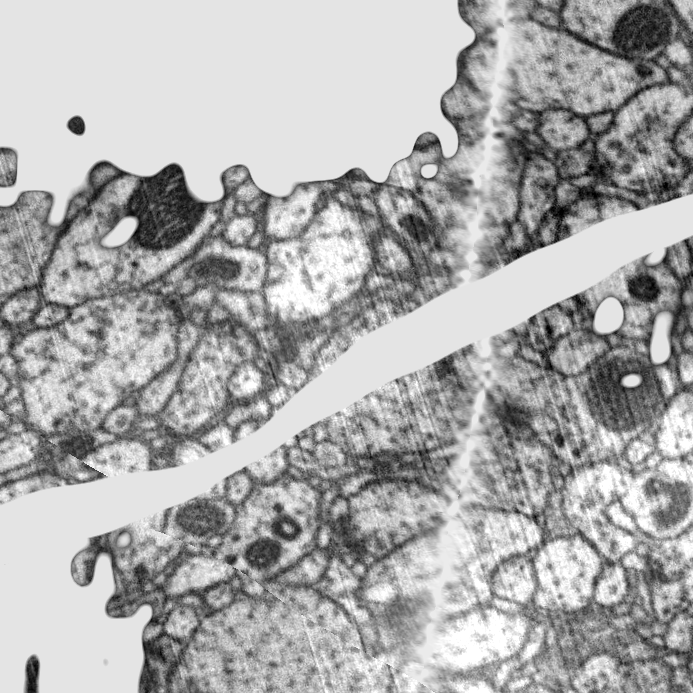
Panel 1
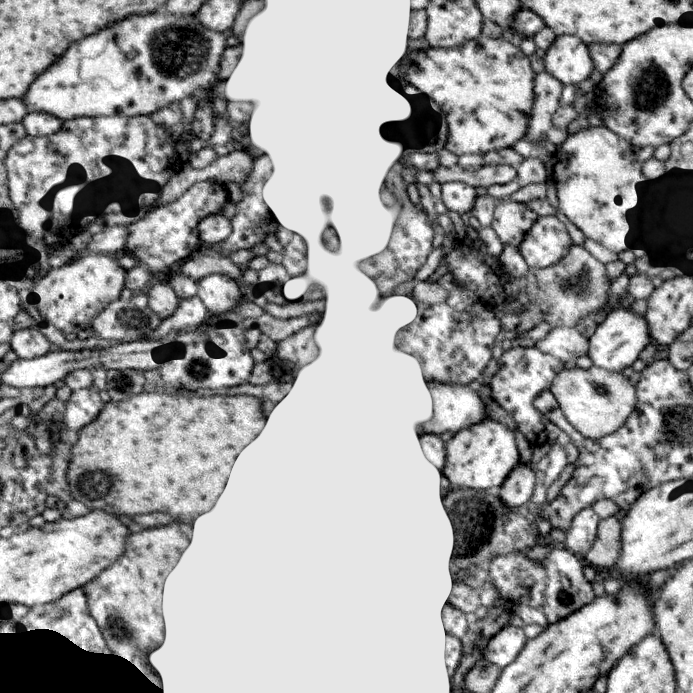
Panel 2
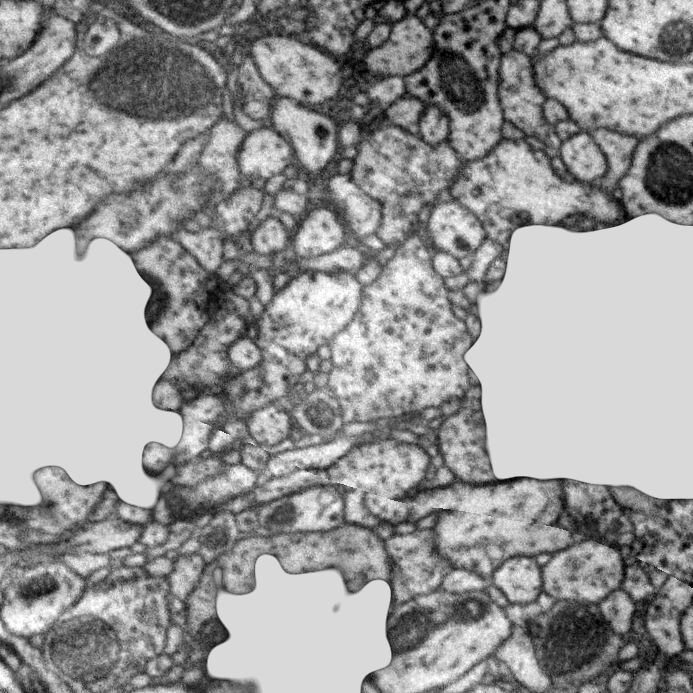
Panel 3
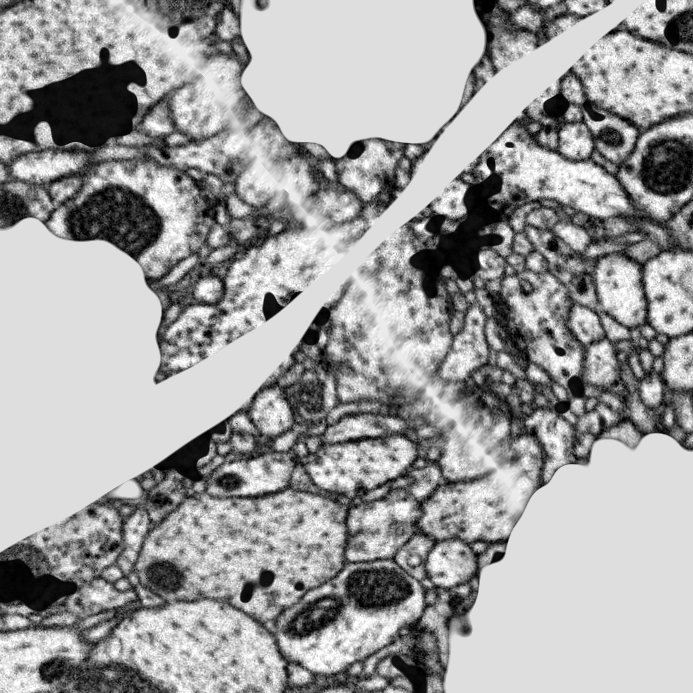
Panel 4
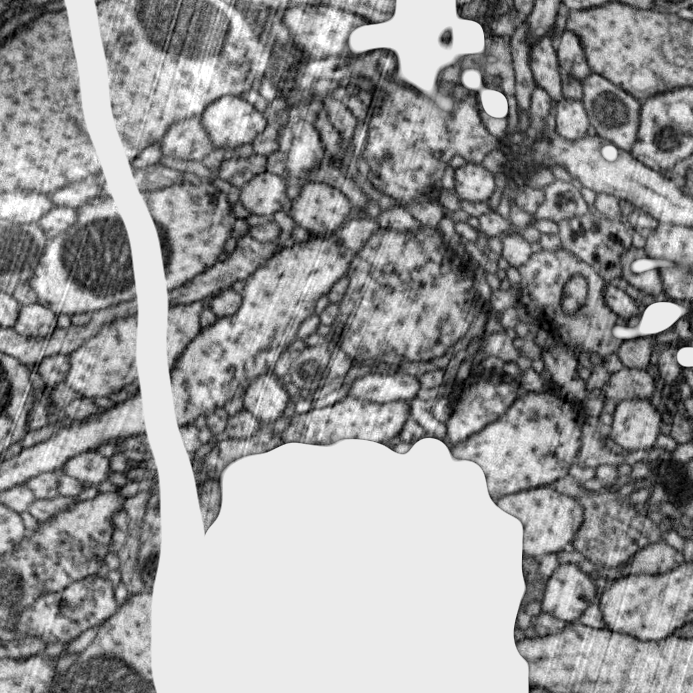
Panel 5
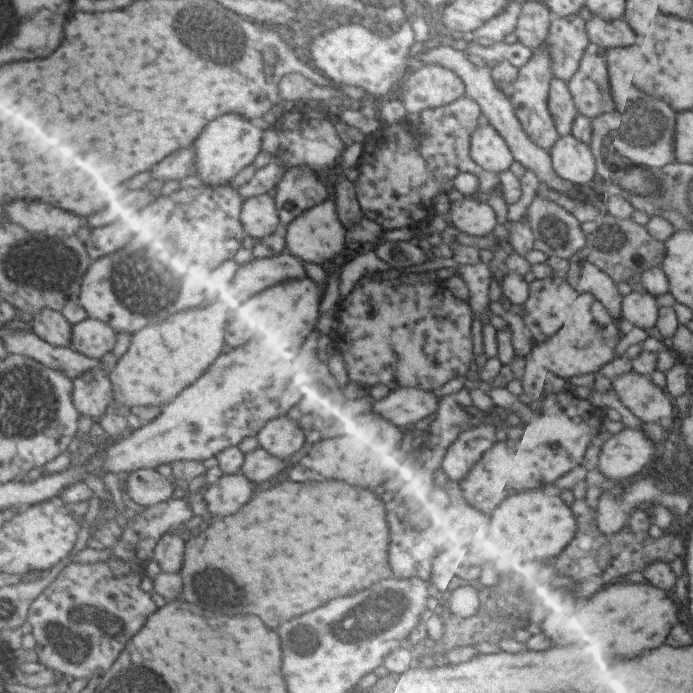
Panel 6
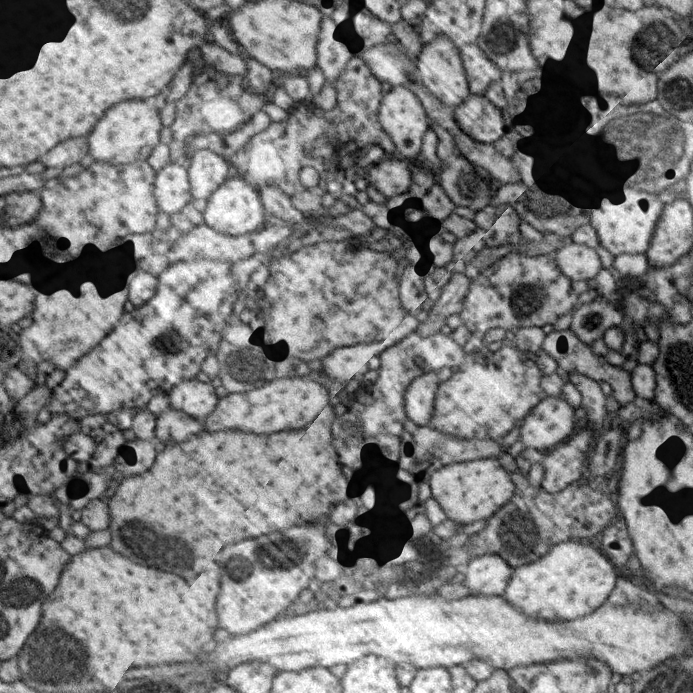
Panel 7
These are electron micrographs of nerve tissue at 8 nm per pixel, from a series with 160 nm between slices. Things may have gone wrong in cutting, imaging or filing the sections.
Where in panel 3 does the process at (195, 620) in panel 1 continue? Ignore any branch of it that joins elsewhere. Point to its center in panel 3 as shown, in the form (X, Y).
(188, 570)

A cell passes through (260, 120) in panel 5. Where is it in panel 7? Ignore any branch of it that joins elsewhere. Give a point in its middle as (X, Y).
(130, 133)

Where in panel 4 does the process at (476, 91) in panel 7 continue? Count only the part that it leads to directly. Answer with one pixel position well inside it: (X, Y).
(513, 51)

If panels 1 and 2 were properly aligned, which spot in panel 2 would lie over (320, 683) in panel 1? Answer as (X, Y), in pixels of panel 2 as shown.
(209, 486)

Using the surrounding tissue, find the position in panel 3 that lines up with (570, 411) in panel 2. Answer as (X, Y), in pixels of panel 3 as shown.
(629, 500)

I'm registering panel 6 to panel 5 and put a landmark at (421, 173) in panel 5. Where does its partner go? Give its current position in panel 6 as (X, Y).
(413, 201)

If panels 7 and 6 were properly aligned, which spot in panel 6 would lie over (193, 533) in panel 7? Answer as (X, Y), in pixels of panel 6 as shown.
(273, 580)

